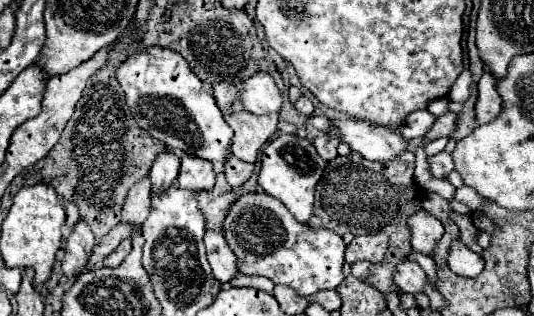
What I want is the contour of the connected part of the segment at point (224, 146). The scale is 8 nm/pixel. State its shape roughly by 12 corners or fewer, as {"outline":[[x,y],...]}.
{"outline":[[185,58],[117,68],[137,124],[175,154],[227,162],[233,130]]}

